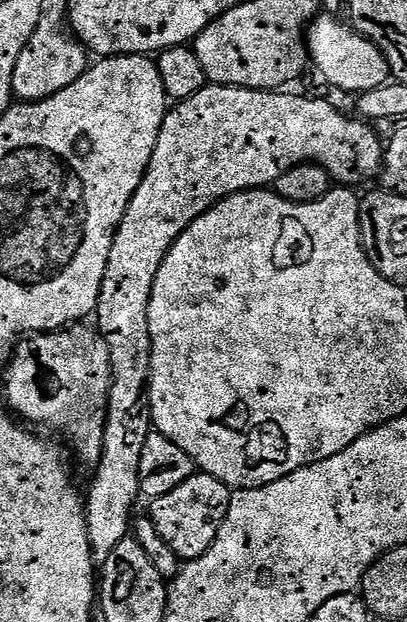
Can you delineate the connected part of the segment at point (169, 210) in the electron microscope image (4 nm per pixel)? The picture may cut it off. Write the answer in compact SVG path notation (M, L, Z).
M206 85L199 93L195 93L190 99L180 100L176 105L170 106L165 113L165 120L159 133L159 141L155 145L155 153L151 153L151 161L147 165L147 173L135 189L135 197L131 197L131 205L127 205L127 213L123 213L123 221L115 235L115 241L111 247L111 257L107 261L107 273L103 277L103 289L99 293L97 310L95 312L96 330L100 331L102 337L107 341L107 347L111 353L113 362L113 380L109 390L109 404L105 410L105 433L103 435L103 449L101 450L101 460L95 465L97 471L93 475L93 480L87 487L87 498L85 500L85 520L87 521L87 537L93 550L94 564L103 565L111 553L115 553L115 545L119 541L130 538L131 520L134 518L133 506L136 505L137 499L141 495L141 478L139 477L139 457L143 457L143 445L147 445L147 437L151 430L151 416L149 414L149 405L146 402L147 392L149 389L149 377L153 373L153 342L151 341L151 329L149 328L149 302L153 296L153 286L155 277L167 257L167 253L175 245L177 238L184 233L191 224L196 221L203 213L207 213L216 203L222 203L227 197L238 195L240 191L251 191L254 189L265 189L270 185L276 184L277 178L287 169L291 169L300 163L317 163L338 184L357 185L360 179L369 179L378 174L383 166L385 157L385 147L383 143L377 140L377 135L372 131L368 122L360 118L344 115L337 107L332 107L325 99L304 99L301 95L285 95L289 93L278 93L277 91L253 91L249 87L223 87L220 85Z

